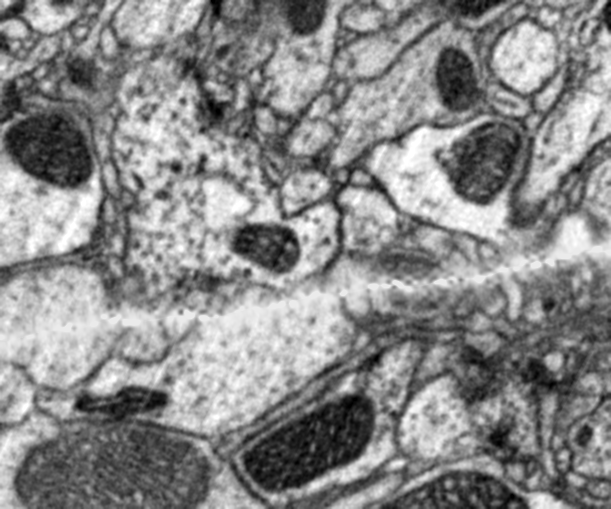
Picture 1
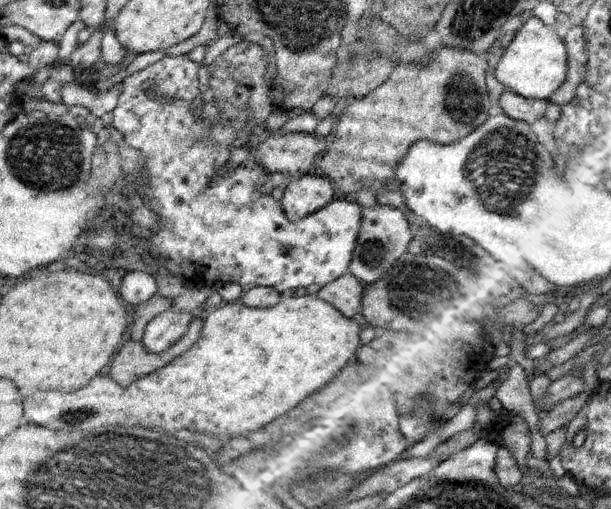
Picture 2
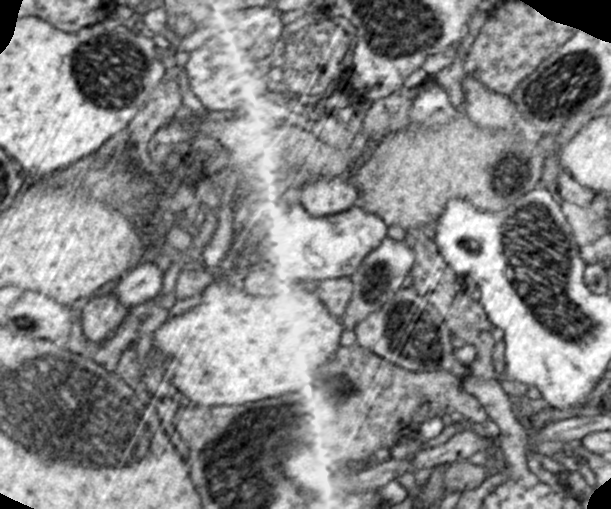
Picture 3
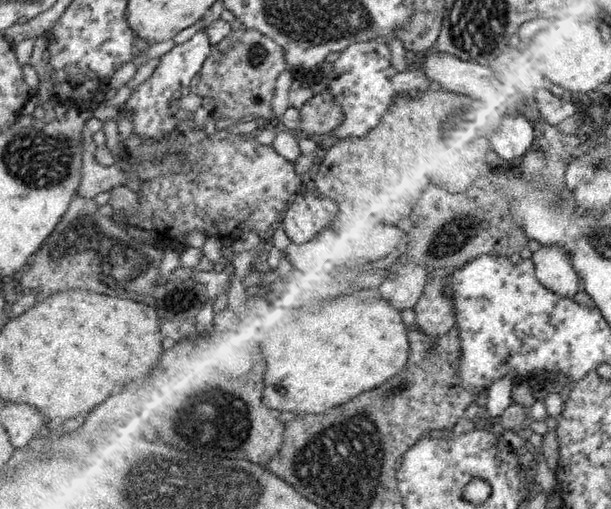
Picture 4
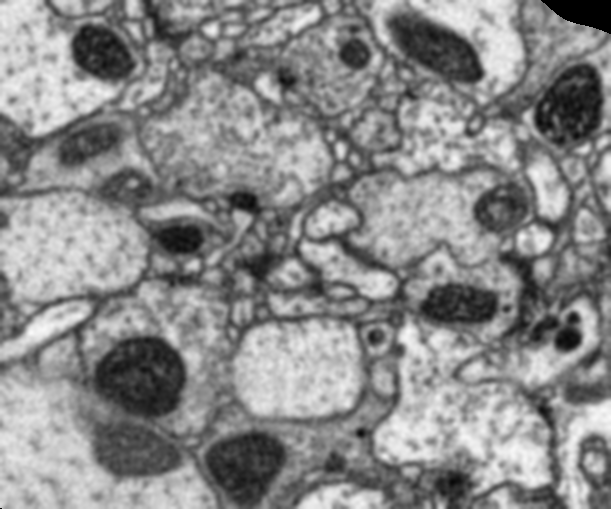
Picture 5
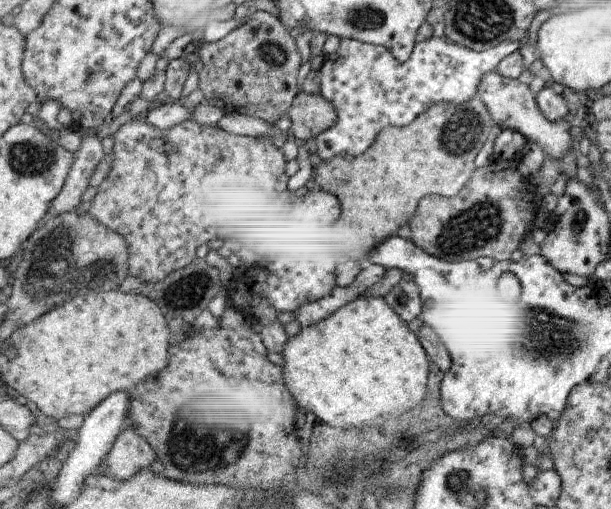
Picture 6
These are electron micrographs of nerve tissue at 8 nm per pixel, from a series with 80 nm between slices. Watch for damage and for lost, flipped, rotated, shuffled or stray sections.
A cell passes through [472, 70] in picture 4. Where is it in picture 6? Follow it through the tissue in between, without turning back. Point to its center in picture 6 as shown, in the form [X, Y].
[513, 105]

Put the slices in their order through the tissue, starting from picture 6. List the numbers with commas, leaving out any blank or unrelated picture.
6, 5, 4, 3, 2, 1

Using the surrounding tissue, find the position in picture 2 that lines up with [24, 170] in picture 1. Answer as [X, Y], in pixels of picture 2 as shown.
[26, 174]

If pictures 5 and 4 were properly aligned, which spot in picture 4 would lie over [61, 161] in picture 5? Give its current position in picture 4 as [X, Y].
[38, 278]

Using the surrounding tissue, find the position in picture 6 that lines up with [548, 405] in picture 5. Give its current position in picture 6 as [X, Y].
[589, 289]

